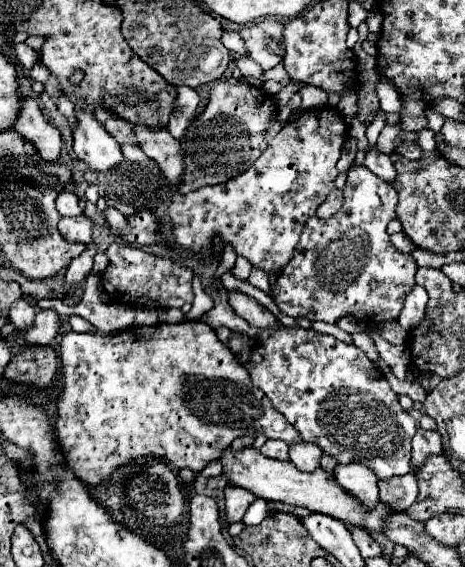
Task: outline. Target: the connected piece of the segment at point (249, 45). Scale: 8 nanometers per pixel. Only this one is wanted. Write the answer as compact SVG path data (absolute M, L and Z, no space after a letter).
M261 19L241 27L239 35L245 41L247 55L263 69L271 69L283 61L281 31L283 25L277 19Z

